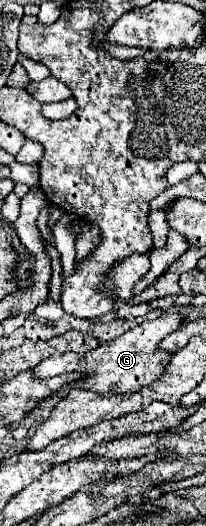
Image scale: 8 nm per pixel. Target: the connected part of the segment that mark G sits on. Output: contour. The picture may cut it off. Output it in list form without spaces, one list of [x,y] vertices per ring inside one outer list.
[[[180,311],[164,313],[154,321],[146,319],[140,325],[122,333],[118,339],[108,341],[106,345],[100,343],[90,353],[84,353],[84,355],[62,353],[58,357],[48,357],[46,361],[42,361],[34,369],[34,375],[38,379],[48,379],[48,377],[68,373],[68,371],[86,371],[84,383],[80,385],[82,389],[90,389],[96,393],[130,393],[130,391],[136,391],[136,389],[150,385],[162,377],[162,373],[166,371],[166,365],[172,359],[172,353],[162,353],[162,349],[158,349],[158,345],[168,333],[172,333],[180,325],[184,325],[184,317]]]

